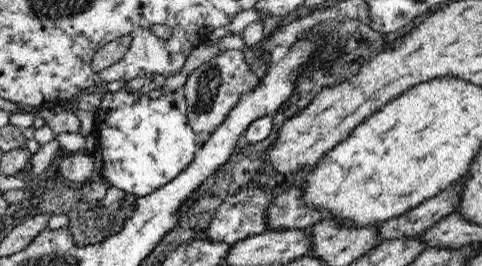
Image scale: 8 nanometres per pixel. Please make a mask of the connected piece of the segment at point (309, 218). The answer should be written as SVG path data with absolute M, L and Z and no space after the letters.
M291 187L278 194L265 210L266 230L299 230L312 227L327 217L325 210L309 209L301 199L301 189Z

